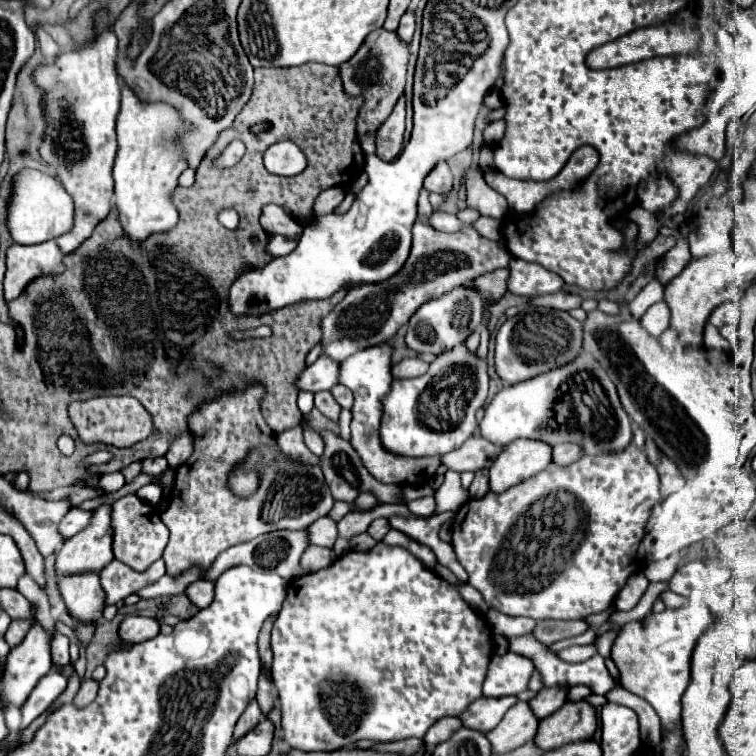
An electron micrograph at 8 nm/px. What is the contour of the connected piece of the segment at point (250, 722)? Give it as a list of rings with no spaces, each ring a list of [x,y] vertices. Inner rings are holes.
[[[253,700],[251,704],[249,704],[249,708],[247,708],[247,712],[239,718],[239,722],[237,722],[237,726],[235,726],[235,734],[233,734],[233,740],[237,742],[239,738],[243,738],[257,722],[261,720],[261,710],[259,710],[259,706],[257,706],[257,702]]]

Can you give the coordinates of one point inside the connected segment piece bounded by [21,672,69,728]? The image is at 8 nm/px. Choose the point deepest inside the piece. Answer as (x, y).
(46, 692)

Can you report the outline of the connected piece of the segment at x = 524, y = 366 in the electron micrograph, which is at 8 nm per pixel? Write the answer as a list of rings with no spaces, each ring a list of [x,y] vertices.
[[[529,306],[517,316],[507,318],[495,338],[495,372],[507,384],[531,380],[539,374],[573,362],[583,348],[583,328],[569,312]]]

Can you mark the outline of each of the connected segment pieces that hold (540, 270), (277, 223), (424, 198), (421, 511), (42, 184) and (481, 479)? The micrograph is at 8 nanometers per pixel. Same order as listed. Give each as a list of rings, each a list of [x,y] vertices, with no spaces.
[[[513,258],[509,266],[511,266],[509,290],[517,296],[539,296],[539,294],[543,296],[563,288],[561,278],[557,278],[557,274],[545,270],[543,266],[521,262],[517,258]]]
[[[267,204],[261,212],[261,226],[269,234],[285,234],[289,238],[295,238],[301,234],[301,226],[277,204]]]
[[[423,188],[419,194],[419,220],[427,224],[427,216],[433,212],[433,206],[429,204],[429,192]]]
[[[419,498],[419,500],[411,500],[407,502],[407,508],[411,514],[415,514],[417,518],[431,518],[435,514],[435,498]]]
[[[21,170],[15,176],[13,184],[13,198],[9,206],[7,226],[11,236],[19,244],[41,244],[47,240],[55,240],[73,228],[73,200],[65,192],[65,188],[53,180],[51,176],[39,170]]]
[[[483,470],[475,472],[475,480],[469,486],[469,494],[471,498],[483,498],[489,492],[489,476],[485,476]]]

